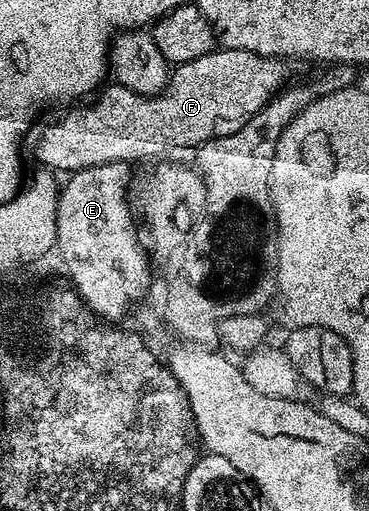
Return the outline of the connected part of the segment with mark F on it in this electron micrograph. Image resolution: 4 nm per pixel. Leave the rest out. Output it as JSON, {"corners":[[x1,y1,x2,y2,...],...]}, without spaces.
{"corners":[[222,47,200,59,192,59,177,66,173,70,172,80,161,95,136,93,112,85,92,105,74,111,67,110,66,115,43,129,36,145,38,163,58,173,71,173,106,162,135,163,138,159,156,157,165,149,174,149,177,145,201,147,215,137,226,137,234,133,249,117,255,117,268,102,273,101,289,82,286,80,290,77,290,65,289,60,280,57,262,57,252,51]]}

